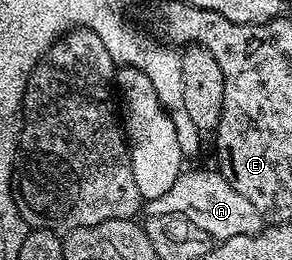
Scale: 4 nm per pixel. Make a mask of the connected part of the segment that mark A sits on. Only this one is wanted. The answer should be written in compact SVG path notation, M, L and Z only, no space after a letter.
M210 169L181 172L179 179L175 179L171 191L159 195L159 199L144 202L144 212L149 217L178 213L191 219L191 223L202 228L207 235L217 241L226 241L235 235L260 233L263 228L261 213L255 211L255 206L249 200L243 199L243 195L239 195L235 187L231 187L231 183L227 183L227 179L221 176L220 172Z

